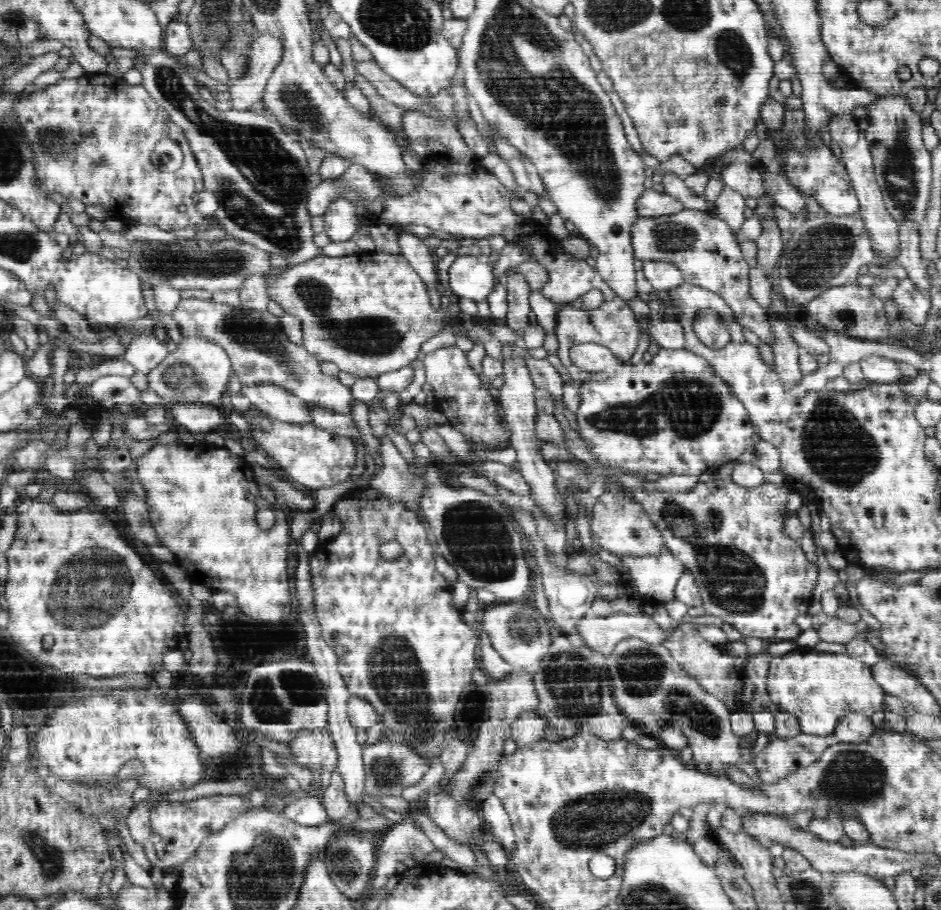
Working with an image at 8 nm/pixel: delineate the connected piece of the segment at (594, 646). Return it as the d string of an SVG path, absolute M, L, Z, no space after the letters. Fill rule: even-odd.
M612 613L608 616L586 618L584 615L576 622L576 634L591 650L610 656L620 640L628 637L641 638L649 644L661 645L667 637L662 629L646 613Z

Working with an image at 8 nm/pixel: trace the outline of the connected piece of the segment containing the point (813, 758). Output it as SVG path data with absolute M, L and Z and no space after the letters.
M801 733L792 738L776 738L772 735L753 763L761 783L776 784L796 769L816 762L829 745L827 736Z

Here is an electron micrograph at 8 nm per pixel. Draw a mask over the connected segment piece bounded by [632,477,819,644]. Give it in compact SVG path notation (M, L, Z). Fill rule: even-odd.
M715 478L714 482L699 482L684 492L646 492L642 487L632 490L648 512L649 519L663 536L664 549L682 561L693 574L709 621L728 622L742 636L756 636L766 644L771 641L796 640L803 631L796 623L800 615L808 614L812 592L818 580L818 564L784 533L786 501L794 488L788 482L781 487L764 482L754 488L744 488L734 482Z

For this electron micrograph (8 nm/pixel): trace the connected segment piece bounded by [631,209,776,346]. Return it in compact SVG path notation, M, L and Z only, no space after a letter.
M685 209L674 215L642 217L633 226L631 244L633 254L638 260L656 260L676 265L688 284L720 295L743 328L757 334L769 346L776 344L776 333L773 332L766 310L762 310L756 303L750 290L750 266L742 256L734 232L720 216L696 209Z

